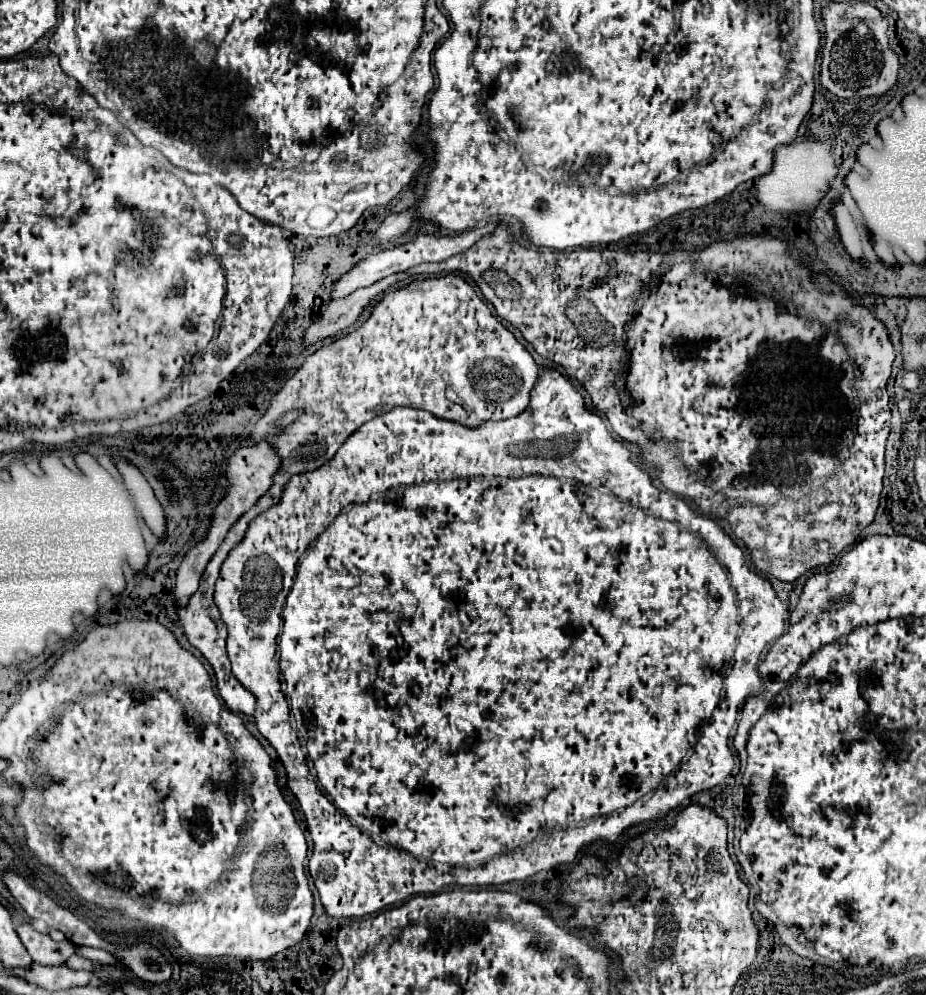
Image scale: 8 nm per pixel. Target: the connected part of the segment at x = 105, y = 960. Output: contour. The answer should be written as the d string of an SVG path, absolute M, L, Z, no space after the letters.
M77 946L75 950L79 956L85 956L89 960L95 960L99 964L107 964L107 966L113 966L115 964L115 956L105 952L105 950L95 950L95 948L83 948L83 946Z

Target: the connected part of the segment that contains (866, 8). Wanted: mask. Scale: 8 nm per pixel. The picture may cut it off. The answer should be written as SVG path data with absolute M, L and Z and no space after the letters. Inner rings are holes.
M833 2L823 8L827 40L823 46L821 84L837 98L883 96L899 74L899 58L887 42L887 20L869 2Z

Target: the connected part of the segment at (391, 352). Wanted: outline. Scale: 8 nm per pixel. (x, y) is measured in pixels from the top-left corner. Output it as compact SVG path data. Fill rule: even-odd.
M455 274L429 278L423 282L413 282L403 290L387 292L385 300L377 306L375 316L361 328L347 338L335 340L333 346L325 346L311 354L293 380L287 380L285 388L271 400L267 412L255 424L247 442L267 438L283 458L281 472L307 472L329 462L361 424L379 414L391 412L395 406L427 410L437 418L451 420L467 428L477 428L489 420L499 422L513 418L527 408L529 392L537 382L537 376L539 370L531 354L491 314L487 304L463 278ZM293 408L303 408L305 414L287 428L277 428L277 416Z

